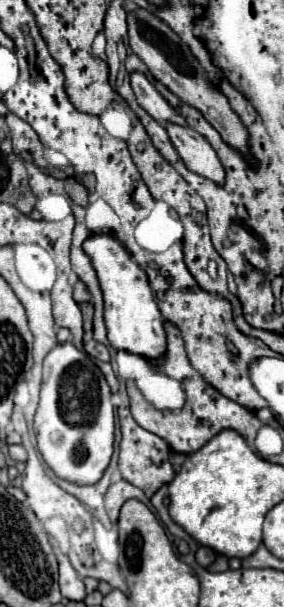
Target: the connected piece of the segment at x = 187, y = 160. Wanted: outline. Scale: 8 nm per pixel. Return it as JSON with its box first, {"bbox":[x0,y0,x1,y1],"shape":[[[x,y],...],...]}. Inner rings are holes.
{"bbox":[166,123,226,185],"shape":[[[166,123],[166,131],[168,131],[170,141],[176,147],[178,155],[182,157],[184,165],[190,171],[194,171],[218,185],[224,183],[224,179],[226,179],[224,167],[222,167],[216,151],[210,147],[210,143],[198,131],[194,131],[192,127],[180,127],[174,123]]]}

